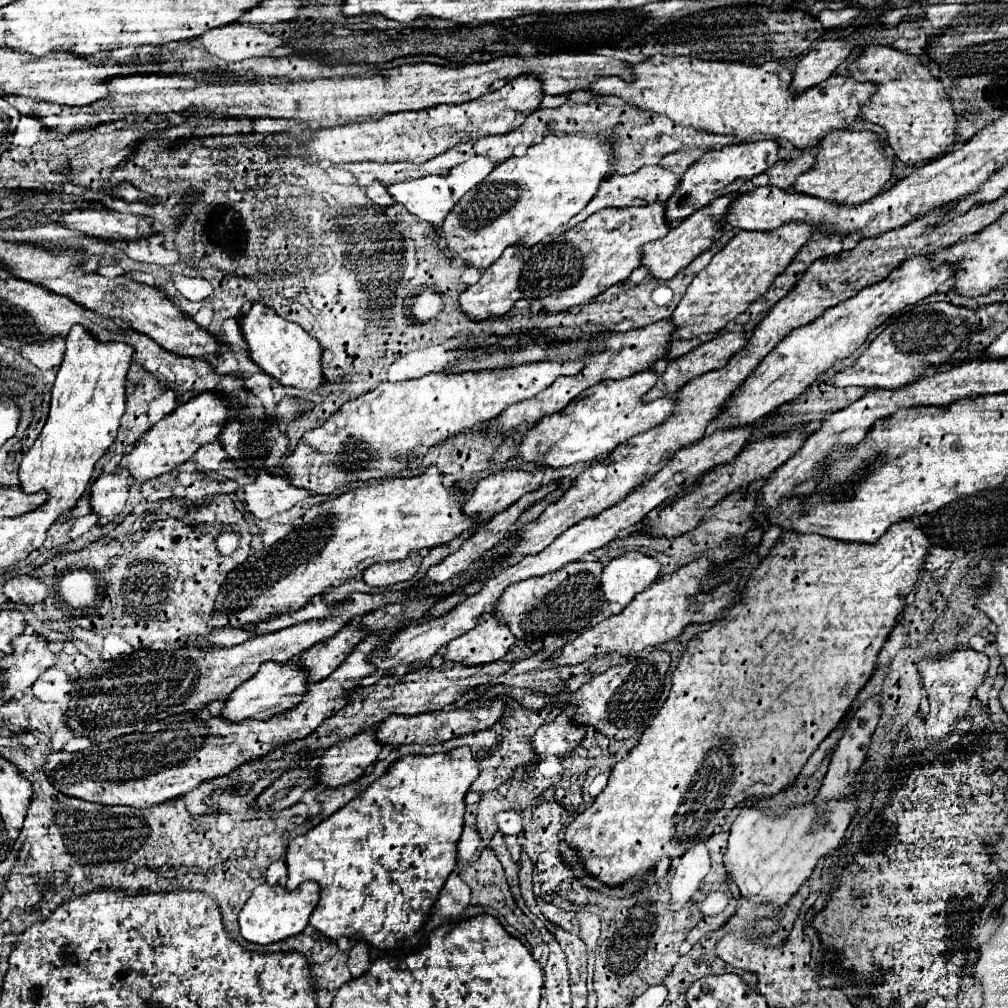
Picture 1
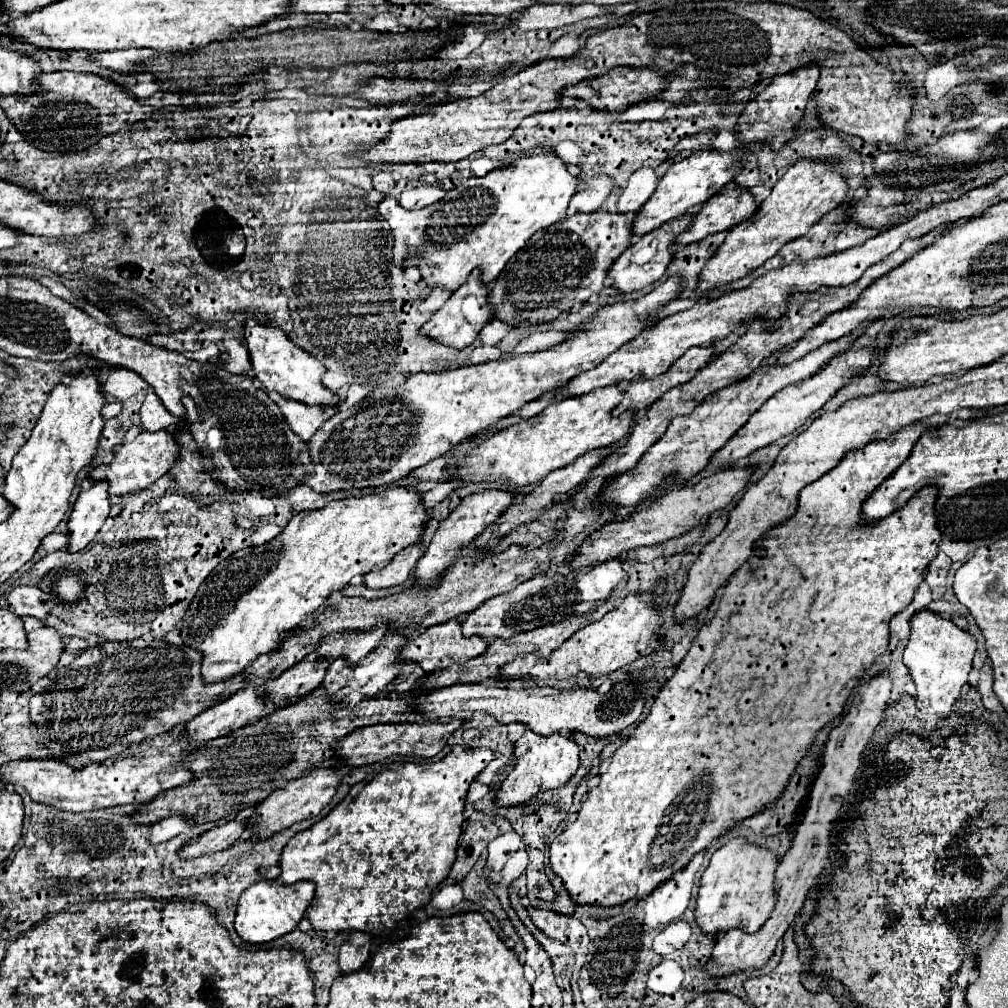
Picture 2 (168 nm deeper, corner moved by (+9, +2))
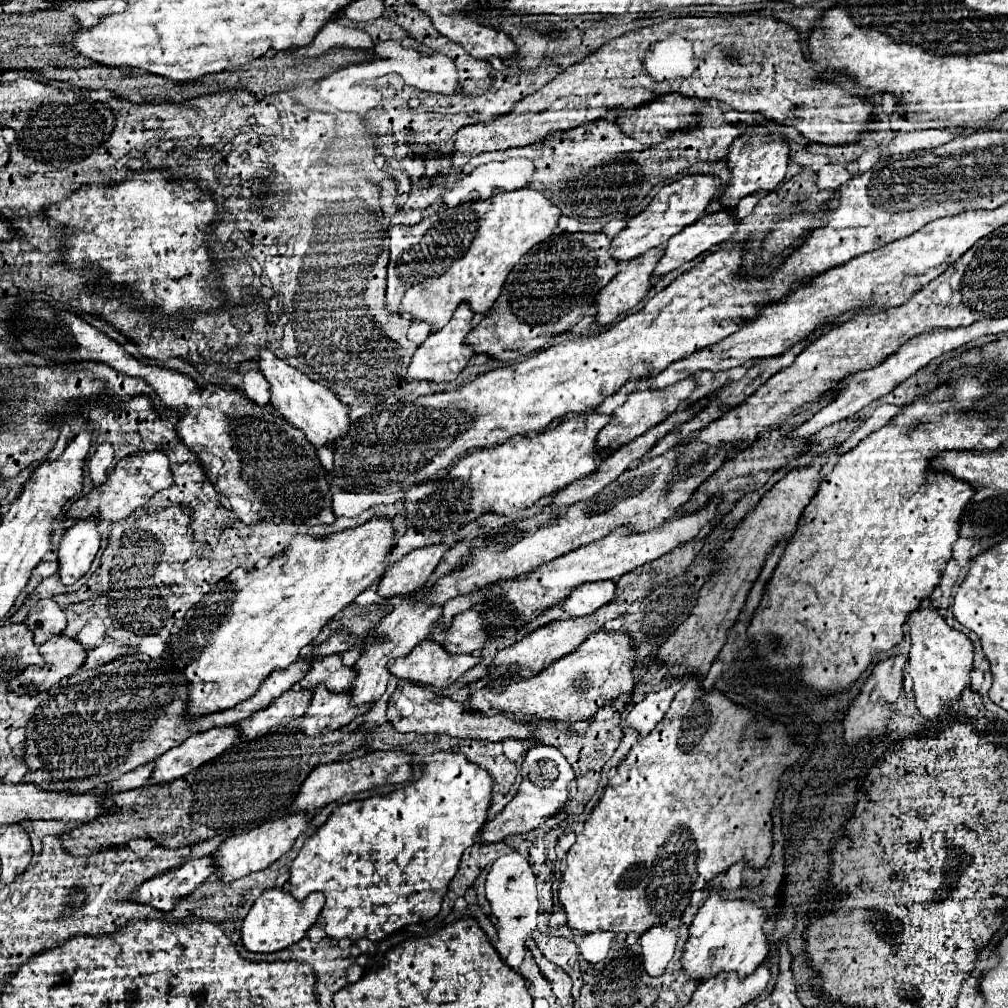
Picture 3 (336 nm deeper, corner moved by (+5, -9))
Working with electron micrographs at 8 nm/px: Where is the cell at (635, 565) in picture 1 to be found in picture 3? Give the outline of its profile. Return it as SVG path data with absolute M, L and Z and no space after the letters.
M592 581L582 583L570 591L566 601L562 603L562 609L570 617L584 617L600 609L602 605L610 603L614 599L616 587L614 581Z

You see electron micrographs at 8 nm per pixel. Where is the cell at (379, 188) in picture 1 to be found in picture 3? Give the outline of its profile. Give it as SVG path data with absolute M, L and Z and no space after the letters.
M526 187L494 195L490 201L446 209L414 227L390 227L386 309L400 315L410 313L414 321L428 323L432 331L440 331L460 303L468 303L472 313L486 315L510 269L524 253L552 235L558 219L560 209L540 191Z

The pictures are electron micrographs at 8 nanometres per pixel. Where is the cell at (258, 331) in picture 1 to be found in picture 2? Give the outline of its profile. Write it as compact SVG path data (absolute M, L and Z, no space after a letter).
M248 318L244 324L244 340L250 352L254 376L264 384L266 390L274 390L288 400L296 400L296 402L310 404L310 406L314 404L316 406L336 406L338 404L338 396L326 390L320 382L322 374L326 372L324 364L310 352L298 348L282 328L266 326L266 324L256 322L254 318Z

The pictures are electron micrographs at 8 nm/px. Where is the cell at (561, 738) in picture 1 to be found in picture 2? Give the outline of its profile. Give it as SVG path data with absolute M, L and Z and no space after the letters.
M526 730L526 734L516 742L514 752L516 752L518 760L516 760L514 770L508 774L508 778L502 782L502 786L500 786L500 790L496 794L498 806L524 804L532 796L536 796L538 790L560 788L560 786L564 786L570 780L570 776L580 766L578 744L566 734L540 736L540 734L534 734L532 730Z

